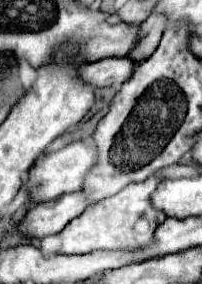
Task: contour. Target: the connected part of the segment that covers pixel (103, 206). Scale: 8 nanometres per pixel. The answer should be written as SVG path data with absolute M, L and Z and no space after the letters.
M150 175L142 183L132 183L120 193L98 201L96 205L88 207L80 217L72 219L68 227L60 233L62 247L60 253L90 253L96 249L134 249L144 247L152 241L152 233L158 227L158 221L164 221L164 211L152 207L152 191L156 191L162 177Z

